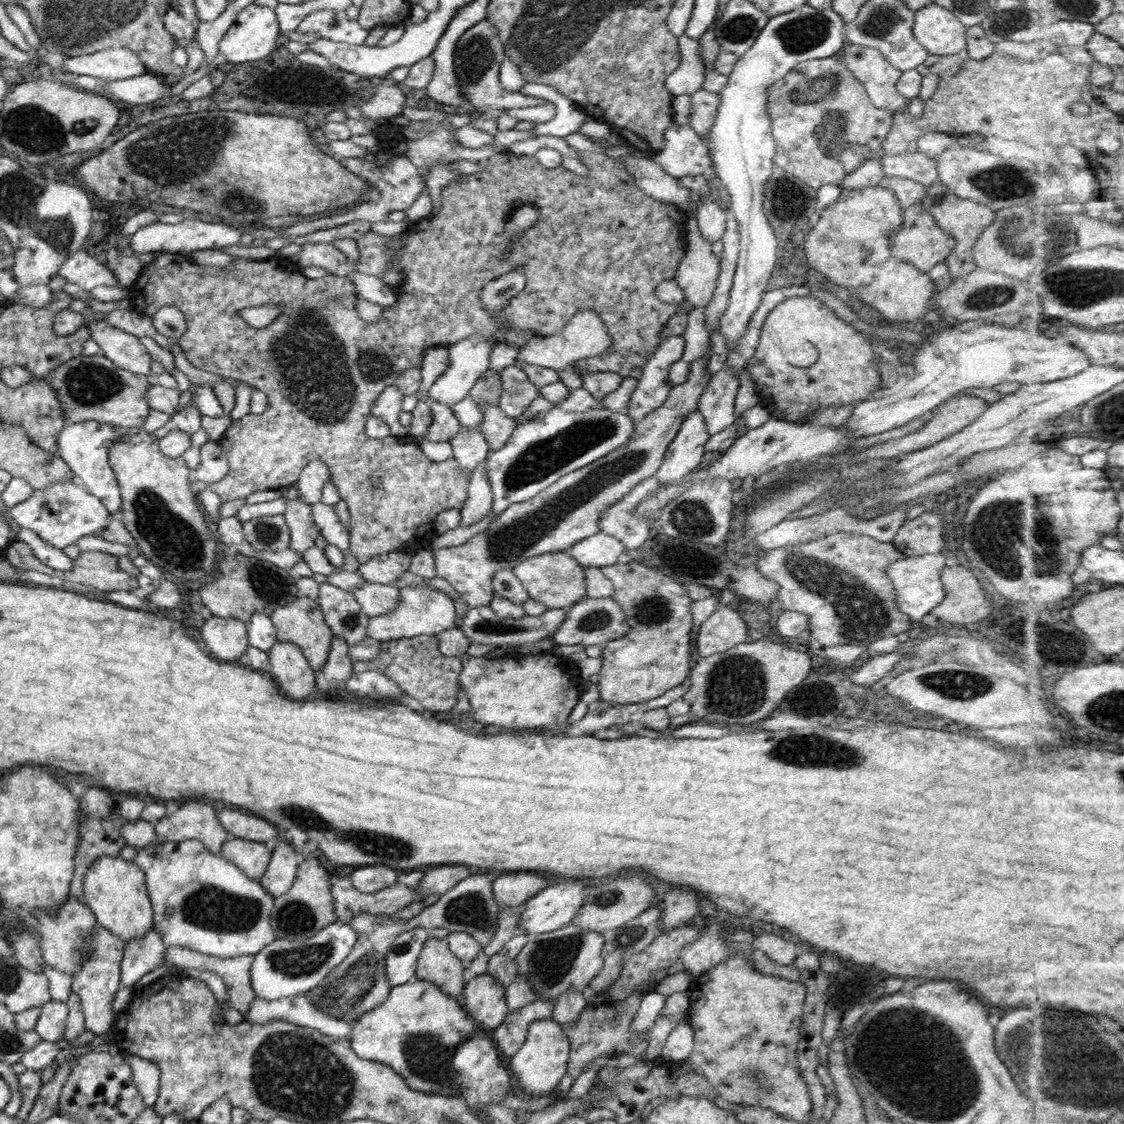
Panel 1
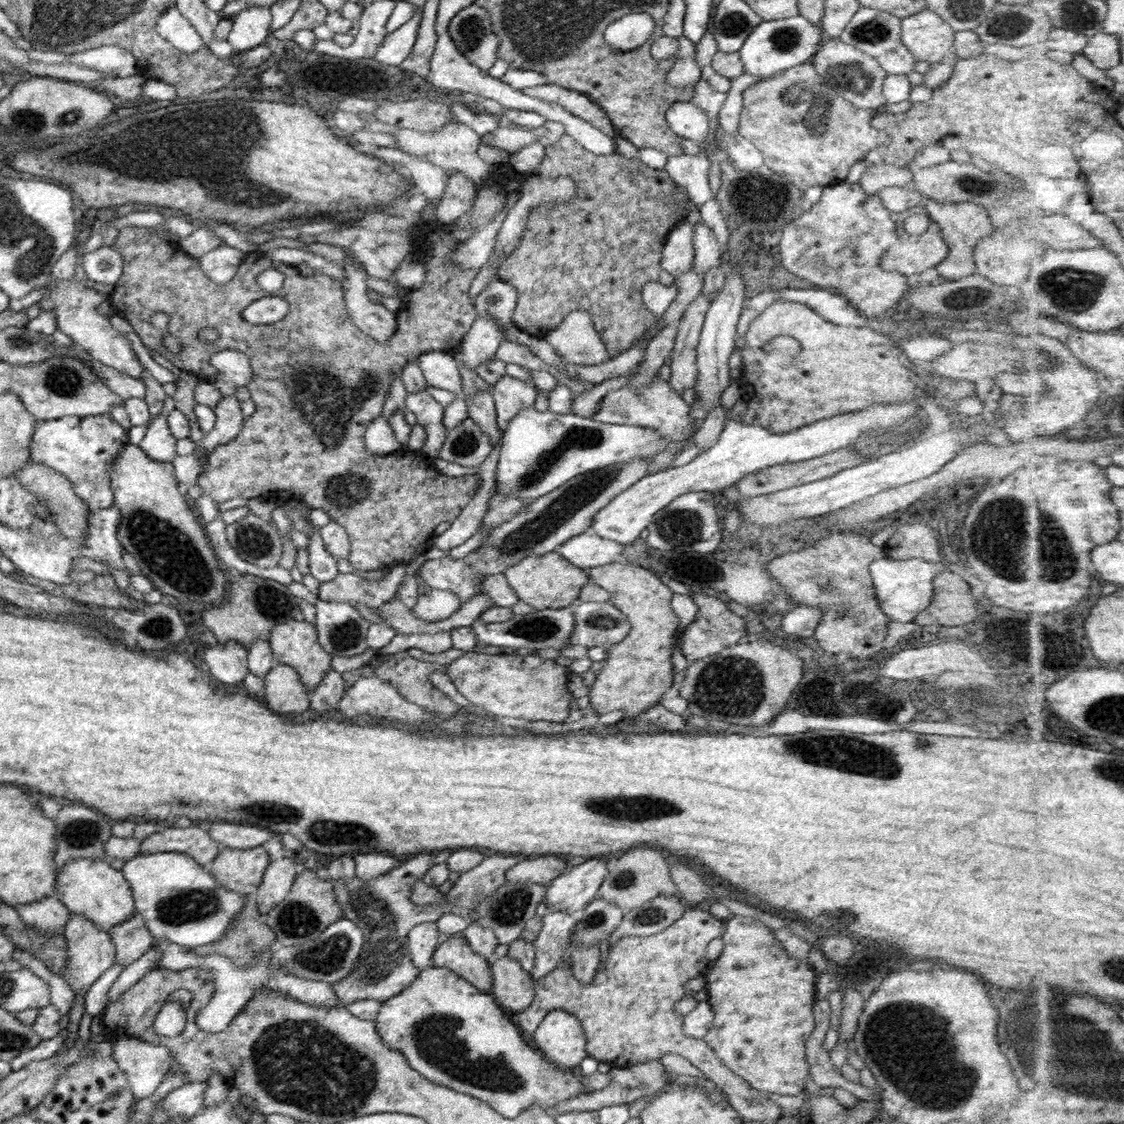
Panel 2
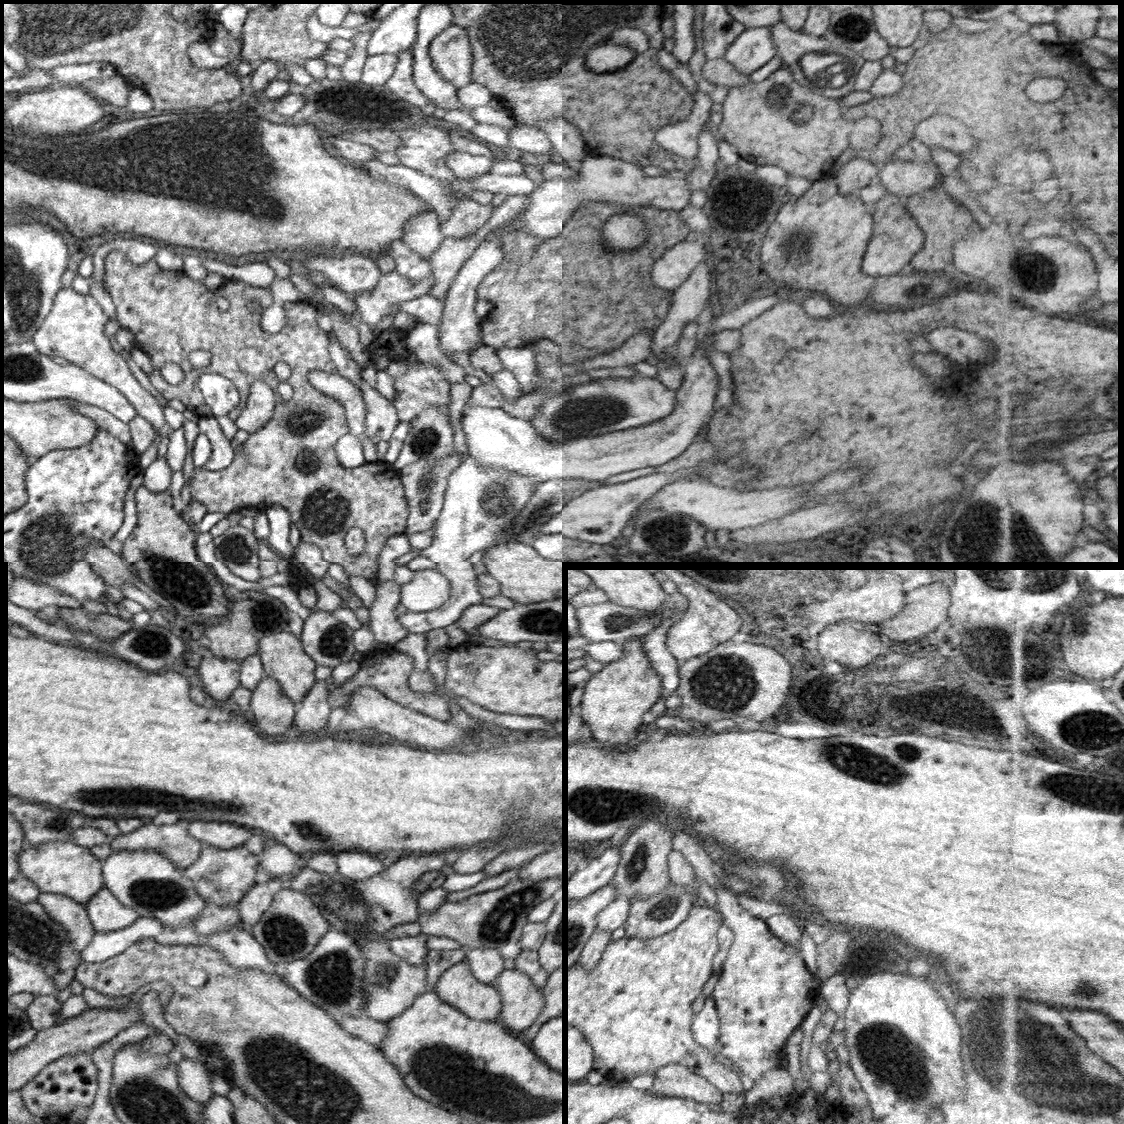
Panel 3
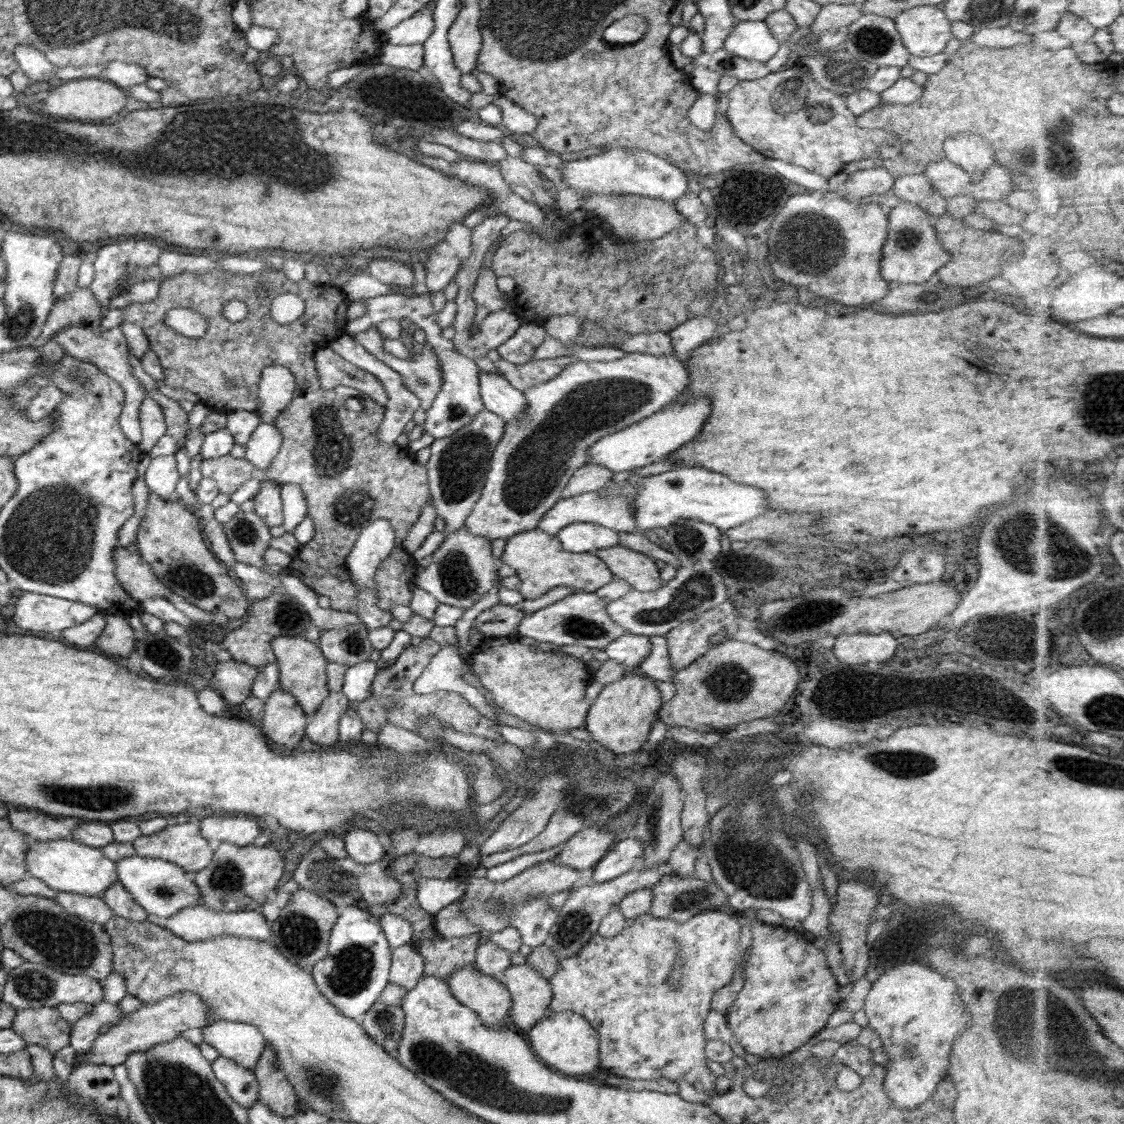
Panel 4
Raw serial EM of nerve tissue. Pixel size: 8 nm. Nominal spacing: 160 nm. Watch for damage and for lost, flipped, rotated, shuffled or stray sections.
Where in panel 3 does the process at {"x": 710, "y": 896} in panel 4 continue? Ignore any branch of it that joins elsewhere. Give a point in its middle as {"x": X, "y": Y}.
{"x": 649, "y": 917}

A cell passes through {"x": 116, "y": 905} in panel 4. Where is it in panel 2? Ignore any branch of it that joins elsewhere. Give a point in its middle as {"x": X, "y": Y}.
{"x": 133, "y": 940}

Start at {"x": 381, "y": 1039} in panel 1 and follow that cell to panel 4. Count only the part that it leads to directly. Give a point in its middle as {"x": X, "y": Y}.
{"x": 491, "y": 1072}

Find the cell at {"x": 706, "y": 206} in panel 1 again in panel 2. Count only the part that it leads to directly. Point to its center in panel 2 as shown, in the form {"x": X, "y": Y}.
{"x": 707, "y": 250}

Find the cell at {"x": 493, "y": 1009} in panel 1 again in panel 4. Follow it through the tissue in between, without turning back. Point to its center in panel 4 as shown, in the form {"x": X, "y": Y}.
{"x": 531, "y": 992}

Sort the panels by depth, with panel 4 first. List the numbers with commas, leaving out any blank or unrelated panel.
4, 3, 2, 1

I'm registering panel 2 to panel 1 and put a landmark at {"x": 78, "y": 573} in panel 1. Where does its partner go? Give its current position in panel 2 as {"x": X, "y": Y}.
{"x": 72, "y": 586}

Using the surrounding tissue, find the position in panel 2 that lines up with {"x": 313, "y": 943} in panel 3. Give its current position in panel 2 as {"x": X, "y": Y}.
{"x": 325, "y": 932}

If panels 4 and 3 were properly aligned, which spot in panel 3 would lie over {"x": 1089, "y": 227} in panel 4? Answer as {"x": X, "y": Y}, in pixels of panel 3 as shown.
{"x": 1050, "y": 212}

